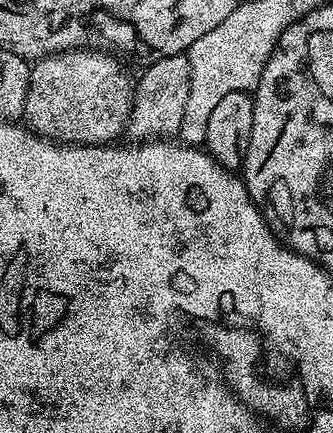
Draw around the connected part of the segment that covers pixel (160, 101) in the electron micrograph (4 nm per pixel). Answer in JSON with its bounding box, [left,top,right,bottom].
[126,54,190,141]

